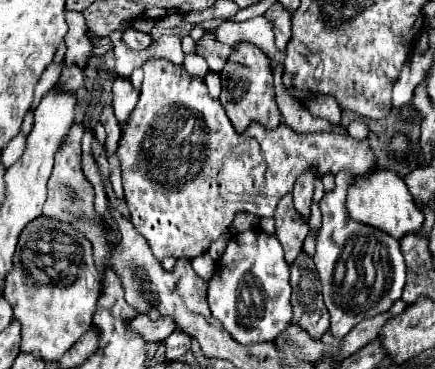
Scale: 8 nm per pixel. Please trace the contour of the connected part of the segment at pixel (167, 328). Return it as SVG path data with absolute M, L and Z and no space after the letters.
M136 315L134 319L128 319L128 327L150 345L150 343L164 341L176 329L176 323L170 317L160 317L158 321L150 321L148 317Z

